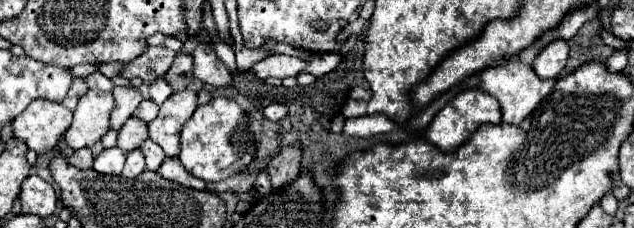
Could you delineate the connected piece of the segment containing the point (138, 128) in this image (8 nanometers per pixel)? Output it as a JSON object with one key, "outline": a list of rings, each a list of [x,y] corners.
{"outline":[[[128,118],[126,124],[122,126],[122,130],[118,132],[118,142],[116,146],[124,152],[132,152],[136,148],[140,148],[144,144],[144,140],[148,138],[148,130],[146,130],[146,124],[138,118]]]}

